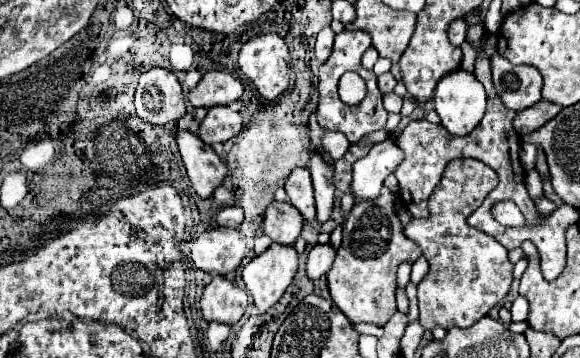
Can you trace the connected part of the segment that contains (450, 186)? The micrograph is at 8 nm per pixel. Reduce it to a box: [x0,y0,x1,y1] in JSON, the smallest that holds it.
[404,160,524,330]

